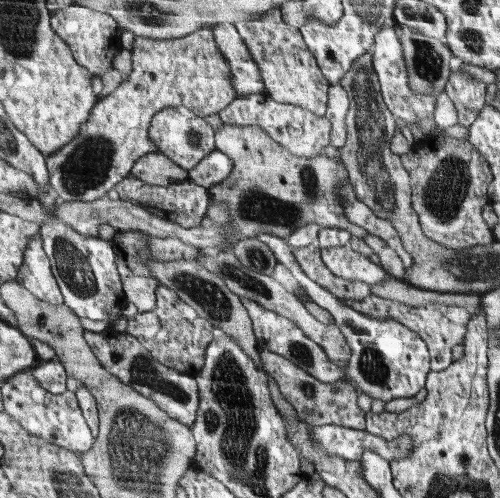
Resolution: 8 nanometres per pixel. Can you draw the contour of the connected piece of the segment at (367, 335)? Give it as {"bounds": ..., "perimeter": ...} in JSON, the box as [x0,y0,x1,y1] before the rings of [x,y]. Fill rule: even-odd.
{"bounds":[257,232,432,402],"perimeter":[[[260,232],[257,239],[266,242],[270,248],[276,253],[276,258],[280,263],[288,267],[293,276],[298,280],[300,286],[306,289],[308,296],[322,306],[326,310],[330,310],[334,317],[335,323],[339,326],[342,334],[346,336],[348,344],[350,344],[350,361],[344,364],[343,369],[348,376],[348,380],[356,382],[364,394],[370,394],[374,401],[382,400],[382,402],[390,402],[390,400],[409,400],[412,396],[416,396],[422,388],[427,388],[428,373],[432,371],[431,354],[427,342],[424,338],[410,330],[408,326],[404,326],[402,322],[396,320],[380,321],[376,318],[370,318],[350,306],[346,306],[344,299],[338,298],[324,286],[320,286],[318,282],[314,282],[298,264],[292,255],[292,248],[288,248],[288,244],[277,238]]]}

